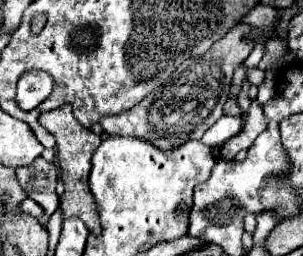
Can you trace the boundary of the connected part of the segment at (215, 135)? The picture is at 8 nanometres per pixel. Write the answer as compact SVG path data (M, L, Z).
M223 115L209 131L201 137L203 143L209 143L211 147L221 147L227 139L235 137L243 127L243 117L241 115Z

